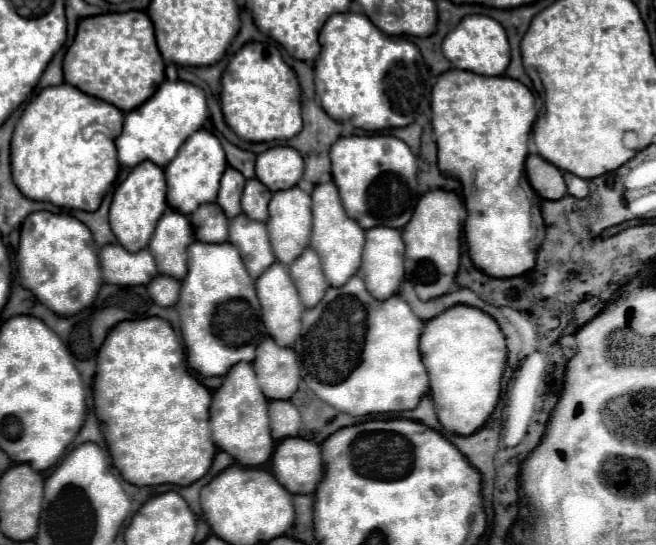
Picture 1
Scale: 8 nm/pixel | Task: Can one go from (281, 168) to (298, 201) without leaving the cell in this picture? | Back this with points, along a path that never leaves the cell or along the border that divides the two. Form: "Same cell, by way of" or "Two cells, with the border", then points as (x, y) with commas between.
Two cells, with the border (273, 194), (276, 191), (283, 191), (300, 185)

